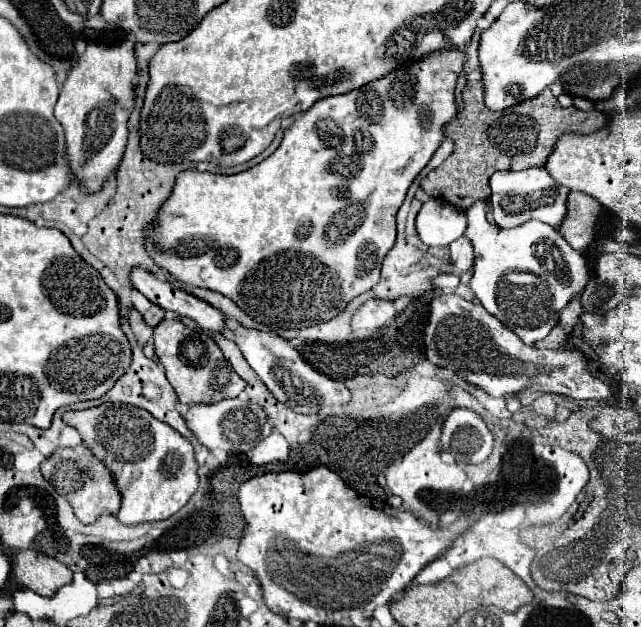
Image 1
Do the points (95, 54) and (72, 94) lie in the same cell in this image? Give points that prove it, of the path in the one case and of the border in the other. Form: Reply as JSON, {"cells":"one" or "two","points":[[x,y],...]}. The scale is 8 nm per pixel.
{"cells":"one","points":[[78,92]]}

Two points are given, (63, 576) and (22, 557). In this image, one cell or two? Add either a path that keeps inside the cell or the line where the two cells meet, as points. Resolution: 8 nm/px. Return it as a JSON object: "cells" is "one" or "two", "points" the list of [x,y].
{"cells":"one","points":[[41,573]]}

